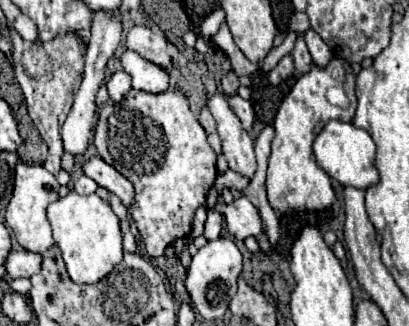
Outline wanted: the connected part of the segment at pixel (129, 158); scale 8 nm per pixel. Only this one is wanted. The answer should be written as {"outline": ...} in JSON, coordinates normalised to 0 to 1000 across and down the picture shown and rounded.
{"outline":[[[318,276],[308,307],[289,319],[254,319],[244,331],[230,405],[230,448],[240,460],[240,479],[259,503],[279,509],[298,540],[308,540],[328,564],[333,620],[323,626],[318,656],[367,785],[377,791],[396,785],[406,755],[465,718],[474,650],[479,638],[499,632],[504,595],[523,571],[533,528],[528,528],[528,466],[513,454],[504,405],[465,344],[460,307],[445,282],[406,276],[396,288],[362,288],[342,276]]]}

